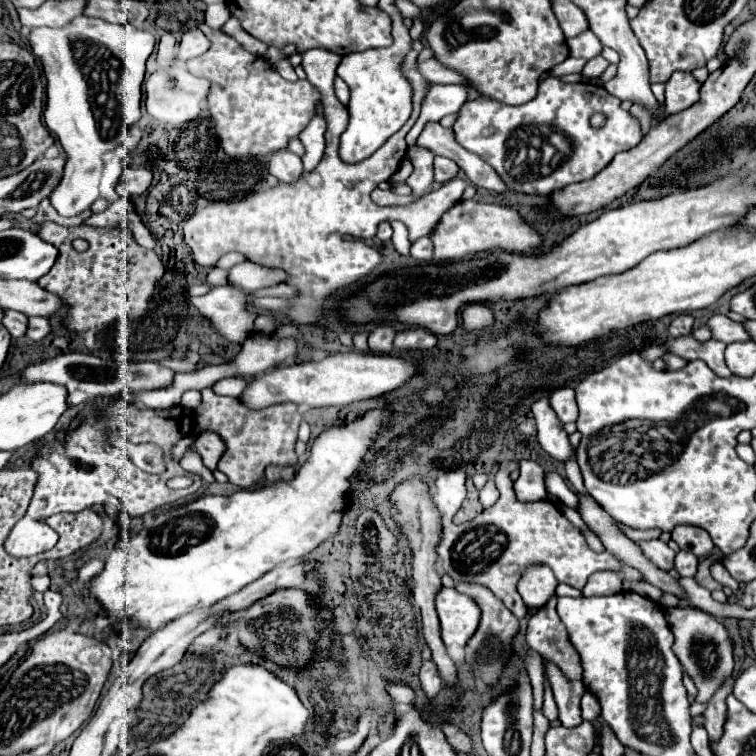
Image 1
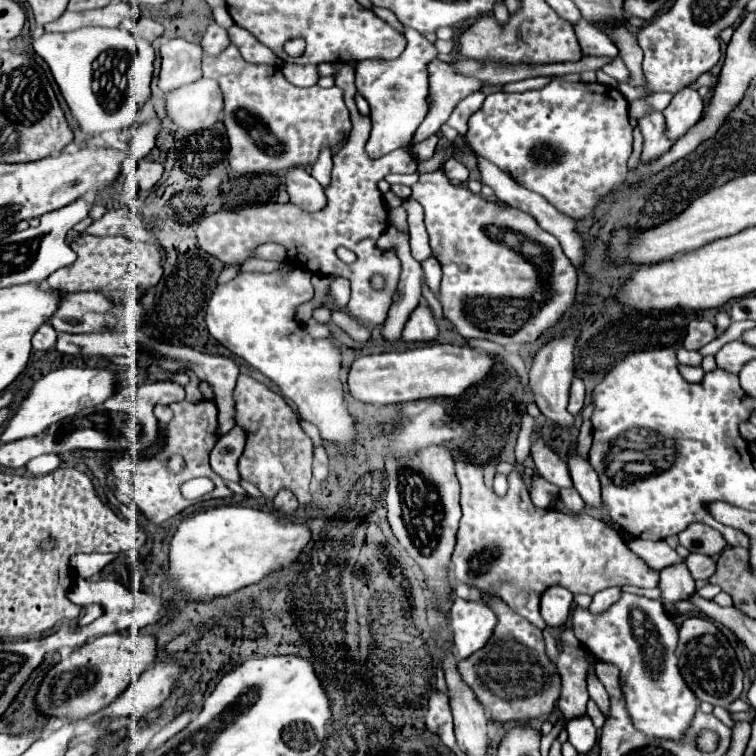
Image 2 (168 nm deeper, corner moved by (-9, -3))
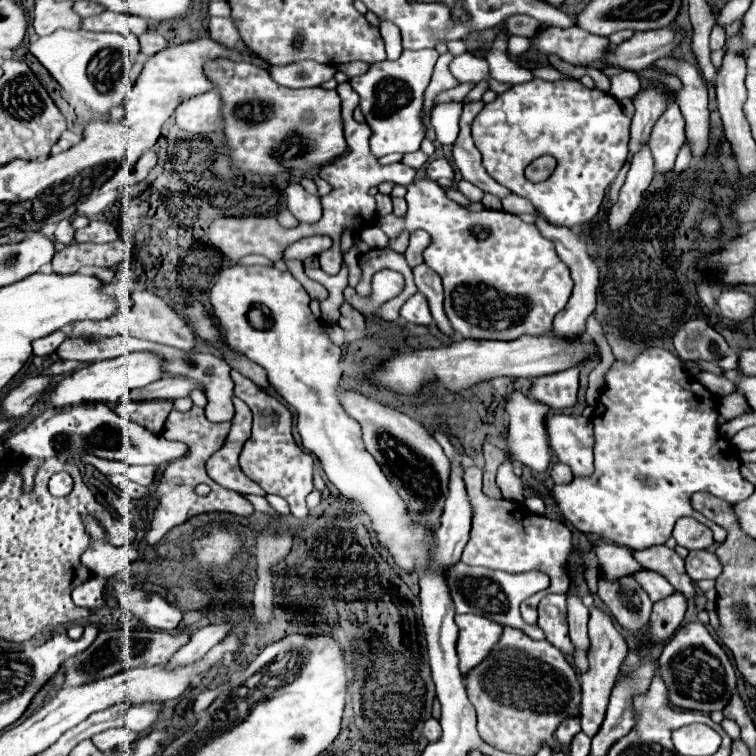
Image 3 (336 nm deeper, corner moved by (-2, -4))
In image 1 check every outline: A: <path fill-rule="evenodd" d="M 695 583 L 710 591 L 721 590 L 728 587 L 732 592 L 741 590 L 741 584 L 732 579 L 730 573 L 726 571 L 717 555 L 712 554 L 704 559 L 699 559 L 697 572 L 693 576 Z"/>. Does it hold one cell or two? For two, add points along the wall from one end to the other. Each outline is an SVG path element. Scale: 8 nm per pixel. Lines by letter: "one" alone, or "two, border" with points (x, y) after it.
A: two, border (719, 560), (715, 560), (708, 570), (710, 575), (723, 586)

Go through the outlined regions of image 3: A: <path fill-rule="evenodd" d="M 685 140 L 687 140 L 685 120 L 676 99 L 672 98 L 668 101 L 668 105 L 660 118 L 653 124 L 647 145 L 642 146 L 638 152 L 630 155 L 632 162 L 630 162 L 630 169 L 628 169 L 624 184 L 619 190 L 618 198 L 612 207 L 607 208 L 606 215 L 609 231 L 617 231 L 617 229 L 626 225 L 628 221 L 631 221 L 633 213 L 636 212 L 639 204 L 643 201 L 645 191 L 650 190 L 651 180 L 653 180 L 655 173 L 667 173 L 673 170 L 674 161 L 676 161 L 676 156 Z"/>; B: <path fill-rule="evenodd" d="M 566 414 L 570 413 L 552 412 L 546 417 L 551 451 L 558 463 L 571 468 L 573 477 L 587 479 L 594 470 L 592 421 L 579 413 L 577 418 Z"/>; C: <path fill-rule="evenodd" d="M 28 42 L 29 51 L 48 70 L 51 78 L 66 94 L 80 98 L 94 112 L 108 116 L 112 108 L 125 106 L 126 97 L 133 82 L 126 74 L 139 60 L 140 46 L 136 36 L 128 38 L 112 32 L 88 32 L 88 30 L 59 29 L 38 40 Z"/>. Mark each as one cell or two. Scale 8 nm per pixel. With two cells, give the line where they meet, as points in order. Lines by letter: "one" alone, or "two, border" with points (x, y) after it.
A: two, border (646, 145), (649, 147), (653, 157), (655, 172)
B: one
C: one

